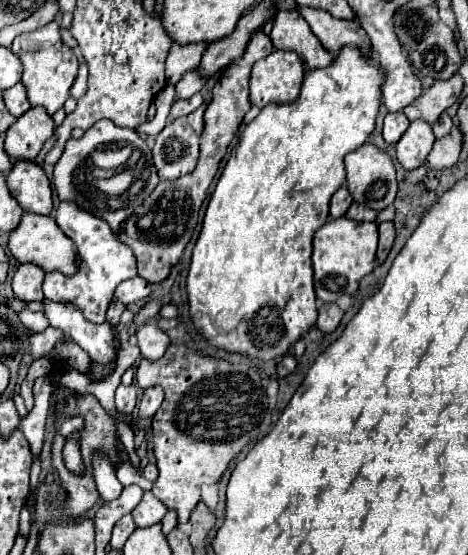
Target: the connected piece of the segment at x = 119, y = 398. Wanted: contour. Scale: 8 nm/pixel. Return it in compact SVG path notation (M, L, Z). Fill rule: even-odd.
M120 385L118 389L116 389L116 409L122 413L122 415L128 415L128 413L132 413L134 411L134 407L136 407L136 387L134 385L130 385L130 387L124 387L124 385Z

